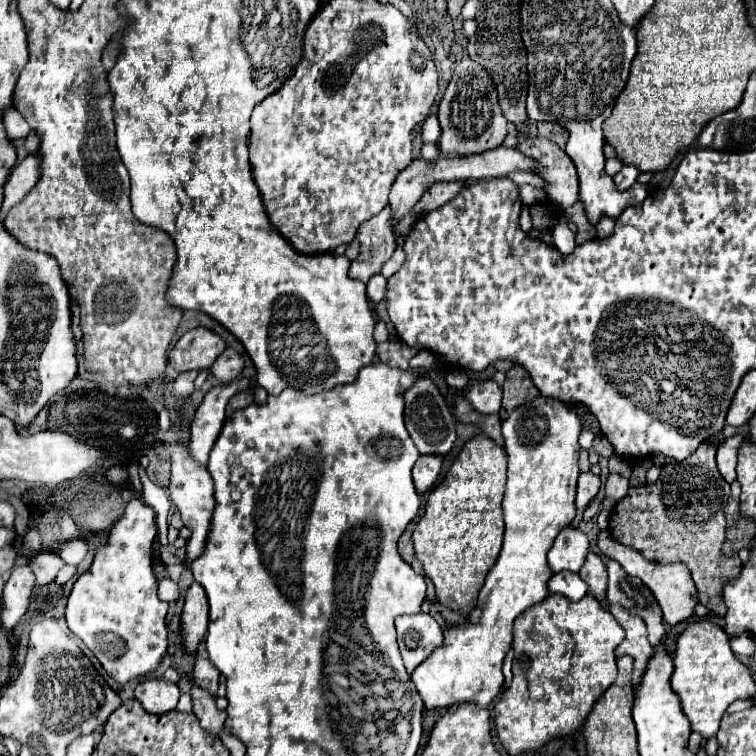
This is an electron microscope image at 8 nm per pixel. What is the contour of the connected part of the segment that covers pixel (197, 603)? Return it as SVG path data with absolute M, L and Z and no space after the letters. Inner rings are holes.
M194 582L186 592L186 604L182 610L182 630L186 632L186 648L196 652L198 642L208 628L208 598L198 582Z

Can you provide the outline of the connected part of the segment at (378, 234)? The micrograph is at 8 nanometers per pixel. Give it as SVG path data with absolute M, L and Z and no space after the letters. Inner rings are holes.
M384 208L382 214L366 220L356 234L360 242L360 254L352 260L348 276L368 282L368 278L380 272L382 264L394 254L394 236L390 234L390 208Z

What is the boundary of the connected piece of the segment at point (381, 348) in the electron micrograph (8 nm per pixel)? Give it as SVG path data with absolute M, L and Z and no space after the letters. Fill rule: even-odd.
M392 340L392 342L384 342L378 344L378 358L380 362L400 368L400 370L408 370L408 360L418 352L418 348L406 348L404 342Z

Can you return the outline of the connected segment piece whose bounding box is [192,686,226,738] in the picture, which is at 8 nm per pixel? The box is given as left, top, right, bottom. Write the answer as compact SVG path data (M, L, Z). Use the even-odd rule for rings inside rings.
M198 686L192 688L192 700L194 700L194 714L200 720L200 726L214 738L218 738L226 720L226 712L218 710L214 704L214 696L206 694Z

